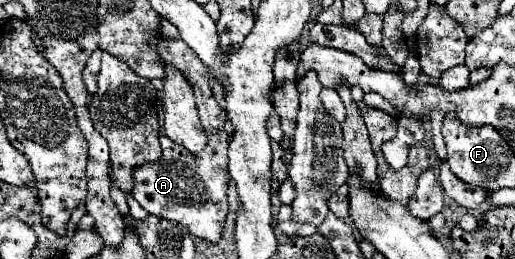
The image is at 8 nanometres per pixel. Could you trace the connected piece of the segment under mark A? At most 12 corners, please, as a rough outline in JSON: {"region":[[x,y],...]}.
{"region":[[161,18],[157,52],[191,84],[201,154],[161,134],[133,198],[217,242],[227,216],[227,114],[207,66]]}

